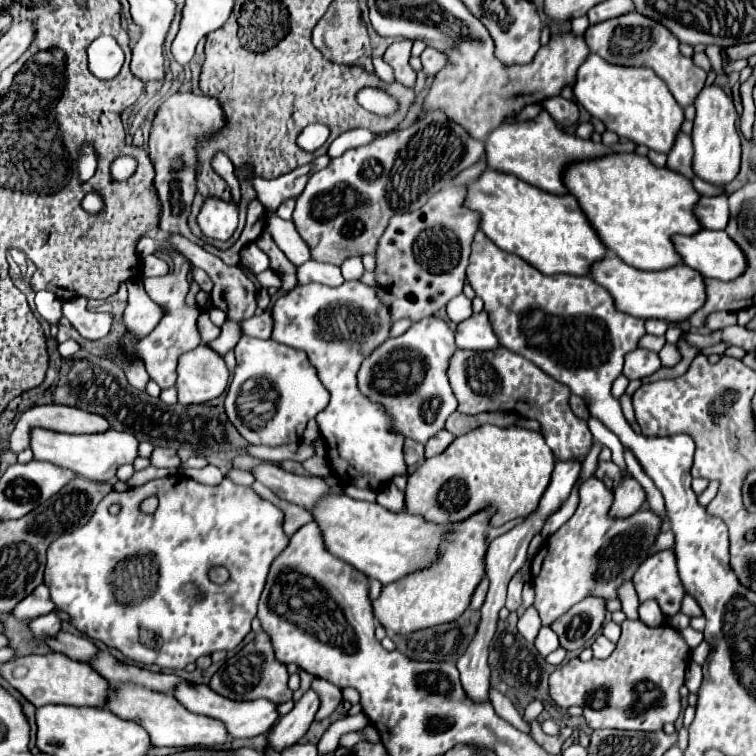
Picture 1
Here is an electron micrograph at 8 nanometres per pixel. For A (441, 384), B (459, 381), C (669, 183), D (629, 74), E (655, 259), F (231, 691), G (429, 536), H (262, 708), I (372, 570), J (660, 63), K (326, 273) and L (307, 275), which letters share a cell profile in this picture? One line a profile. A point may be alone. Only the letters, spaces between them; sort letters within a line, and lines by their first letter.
A
B
C E
D
F
G I
H
J
K L

